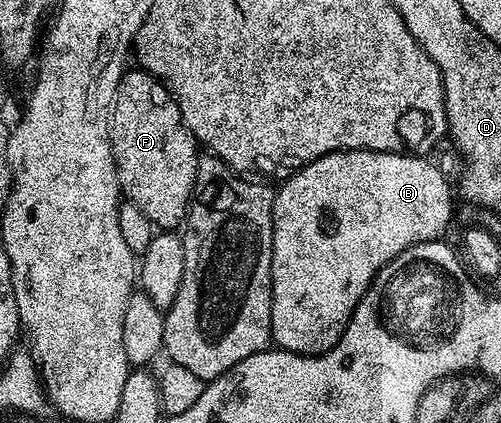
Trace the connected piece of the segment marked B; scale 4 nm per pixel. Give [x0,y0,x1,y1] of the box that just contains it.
[271,152,453,356]

